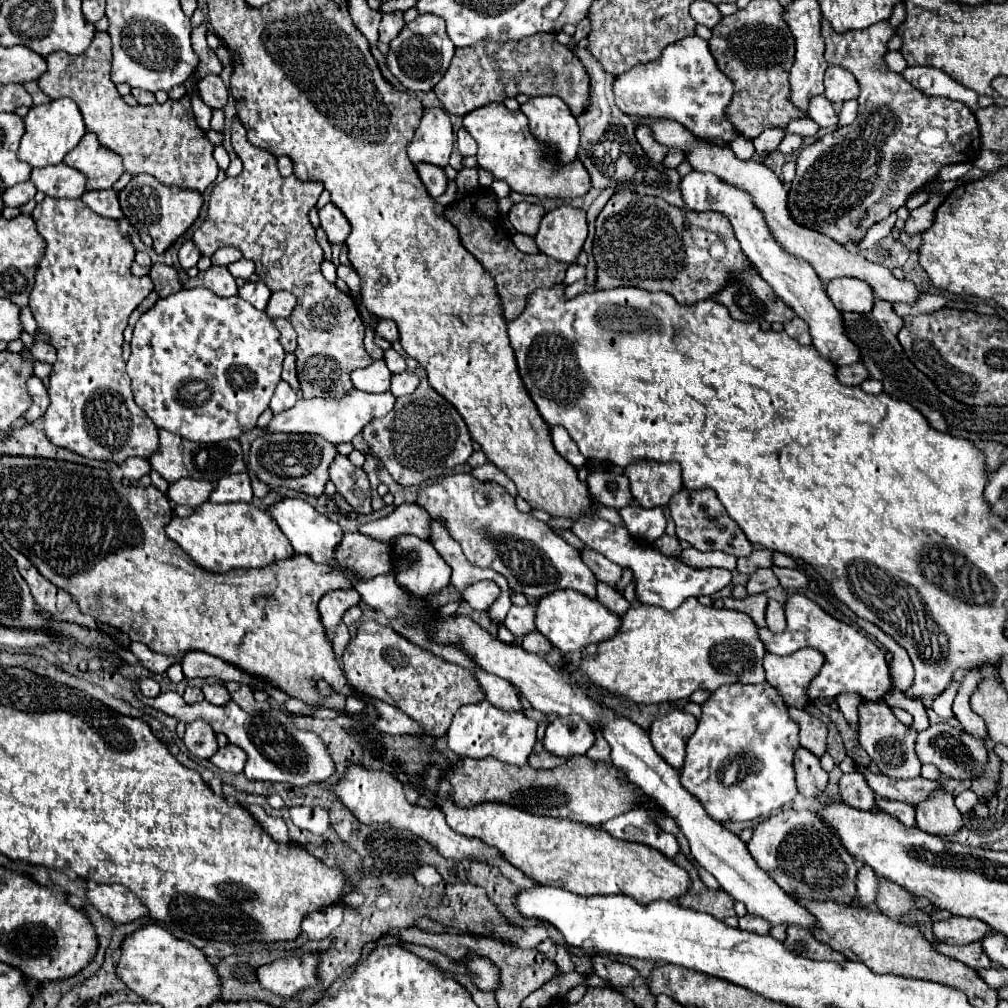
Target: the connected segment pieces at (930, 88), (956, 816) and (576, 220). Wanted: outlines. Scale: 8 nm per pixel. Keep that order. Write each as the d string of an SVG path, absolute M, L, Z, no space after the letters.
M907 67L901 73L911 85L915 85L919 91L925 91L927 95L941 95L941 97L949 97L949 99L957 99L963 101L965 105L969 105L969 109L973 113L977 113L979 109L979 95L967 87L963 87L961 83L953 81L947 73L933 69L933 67Z
M947 791L935 793L929 801L919 803L915 811L917 811L917 827L925 833L951 837L963 829L963 817L953 803L953 795Z
M563 205L549 211L541 219L541 227L535 235L537 247L563 263L575 263L583 243L587 239L587 221L581 209Z

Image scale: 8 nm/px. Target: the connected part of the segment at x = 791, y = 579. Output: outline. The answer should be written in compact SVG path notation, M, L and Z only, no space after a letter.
M773 567L775 575L781 581L781 587L785 589L807 589L809 581L803 573L799 573L797 569L781 569L781 567Z

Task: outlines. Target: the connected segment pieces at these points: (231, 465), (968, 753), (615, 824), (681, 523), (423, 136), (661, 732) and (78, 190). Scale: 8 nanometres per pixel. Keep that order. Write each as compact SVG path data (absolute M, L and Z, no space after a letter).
M159 429L159 449L157 453L153 453L149 457L151 469L157 471L165 481L173 483L179 479L203 479L203 481L219 481L221 477L229 475L229 473L239 473L239 471L247 471L245 461L243 461L243 451L237 439L227 439L227 441L219 441L217 445L199 445L195 441L187 441L175 433L169 433L165 429Z
M939 723L939 725L929 725L925 731L917 735L917 745L915 745L917 757L921 763L931 763L935 765L943 775L955 781L965 781L965 779L979 779L985 773L985 765L989 763L987 755L987 745L985 739L969 735L963 729L957 729L949 723Z
M633 807L633 809L625 811L623 815L611 819L599 827L605 829L615 839L653 847L669 859L673 859L679 853L677 837L659 829L643 807Z
M683 489L681 493L671 497L669 511L677 525L677 537L687 541L691 547L699 551L723 551L735 557L747 557L753 551L751 541L747 541L745 533L735 525L735 521L727 517L723 503L711 489L701 489L701 491Z
M425 109L421 125L407 147L413 163L431 163L445 167L453 149L453 131L449 115L443 109Z
M671 711L653 721L649 729L655 751L677 771L683 767L685 743L697 729L697 719L685 711Z
M65 163L41 167L31 171L31 181L37 187L37 191L43 191L47 197L65 197L65 199L77 199L85 191L85 175L77 169L71 169Z

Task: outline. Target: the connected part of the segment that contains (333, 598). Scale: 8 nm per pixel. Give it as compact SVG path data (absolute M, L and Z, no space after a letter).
M355 589L329 591L321 597L321 601L319 601L319 619L321 619L329 639L333 637L333 631L343 621L345 613L351 607L357 607L357 605L359 605L359 593L355 593Z

